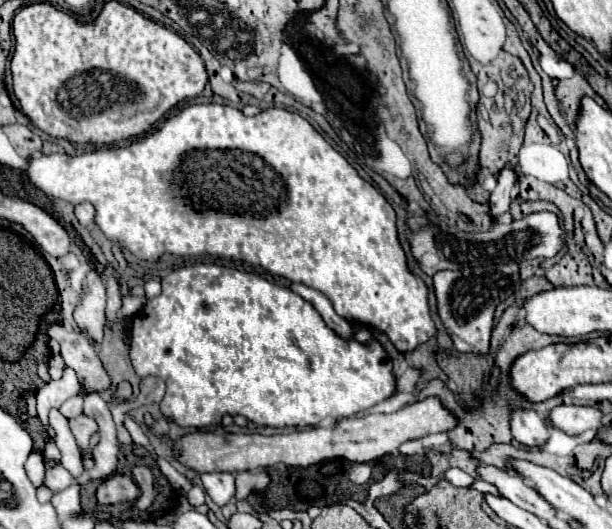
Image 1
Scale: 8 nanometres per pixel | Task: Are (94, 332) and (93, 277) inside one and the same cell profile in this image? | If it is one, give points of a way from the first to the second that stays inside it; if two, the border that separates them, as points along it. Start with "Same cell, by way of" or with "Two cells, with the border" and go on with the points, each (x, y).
Same cell, by way of (92, 305)

